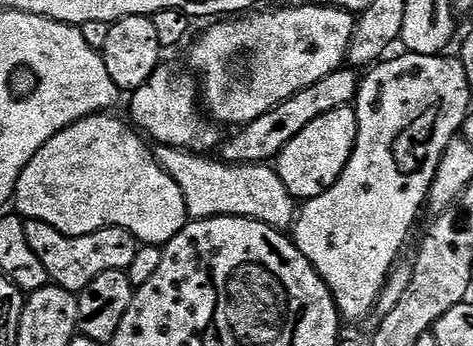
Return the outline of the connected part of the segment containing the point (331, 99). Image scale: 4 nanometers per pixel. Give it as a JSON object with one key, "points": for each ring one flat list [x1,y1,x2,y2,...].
{"points":[[338,69,325,75,321,79,316,79,307,89,295,93,290,99,284,99,279,105,275,105,267,113,263,113,255,121,244,124,241,131,234,139,226,138,220,144,220,158,226,163,260,163,268,164,276,160,277,155,295,137,295,133,307,129,315,117,323,113,331,113,331,109,348,107,356,100,357,88,359,86,359,75,356,70]]}

